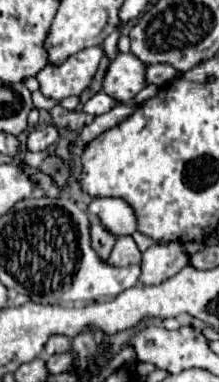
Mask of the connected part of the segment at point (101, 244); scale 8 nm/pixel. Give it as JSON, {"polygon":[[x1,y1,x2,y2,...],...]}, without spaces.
{"polygon":[[91,216,91,244,95,248,95,252,99,254,101,260,107,260,109,254,111,254,111,248,113,244,117,242,117,236,111,234,101,222,99,218]]}

